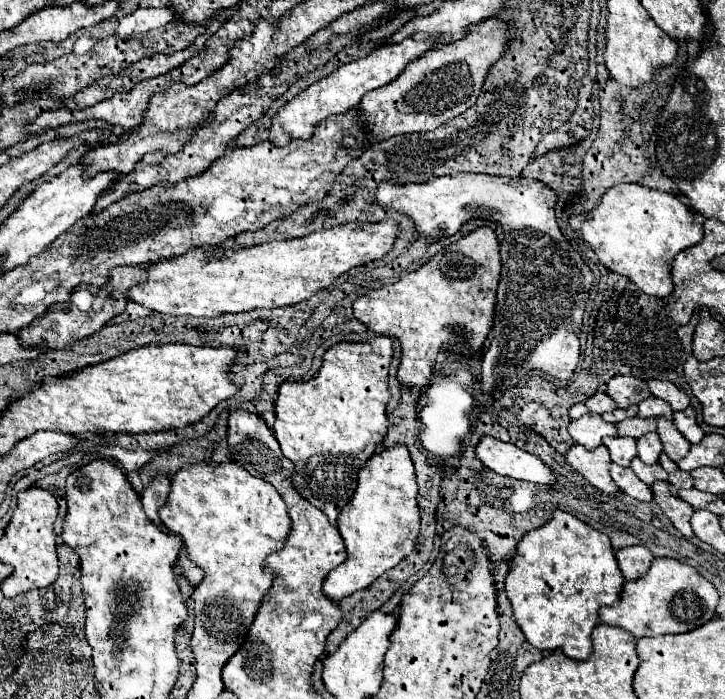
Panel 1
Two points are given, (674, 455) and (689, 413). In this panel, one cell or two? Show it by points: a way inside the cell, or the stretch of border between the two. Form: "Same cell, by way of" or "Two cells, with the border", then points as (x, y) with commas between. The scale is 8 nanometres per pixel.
Two cells, with the border (673, 420), (679, 433), (692, 444)

